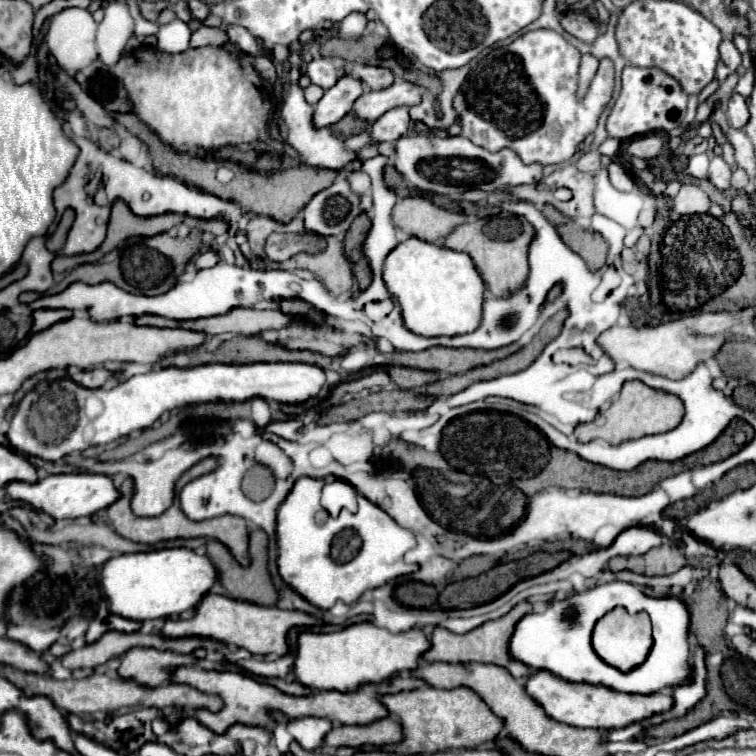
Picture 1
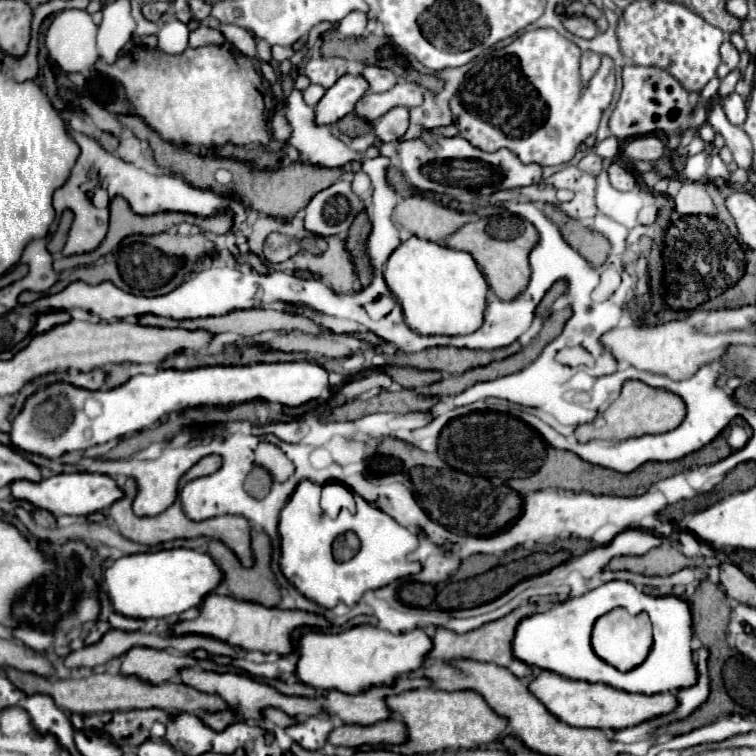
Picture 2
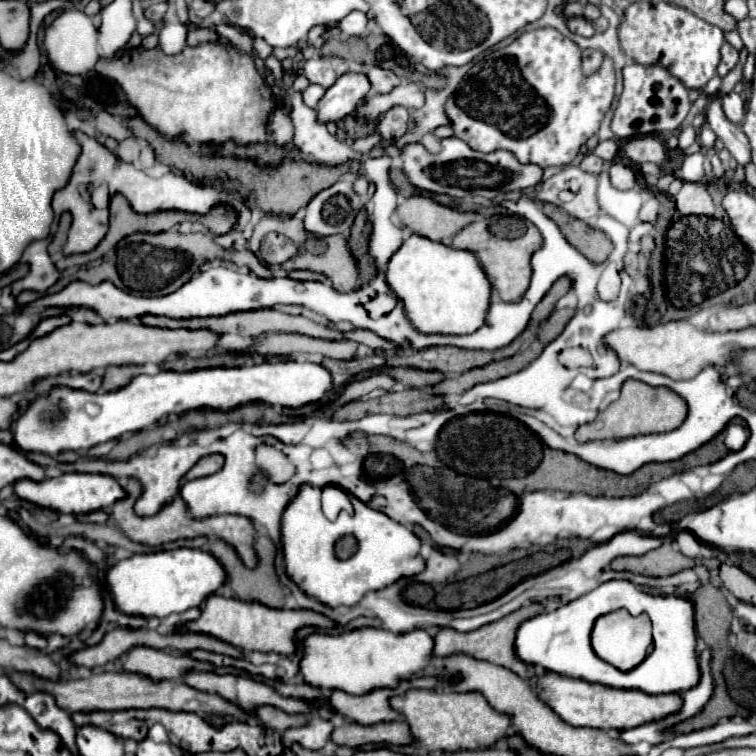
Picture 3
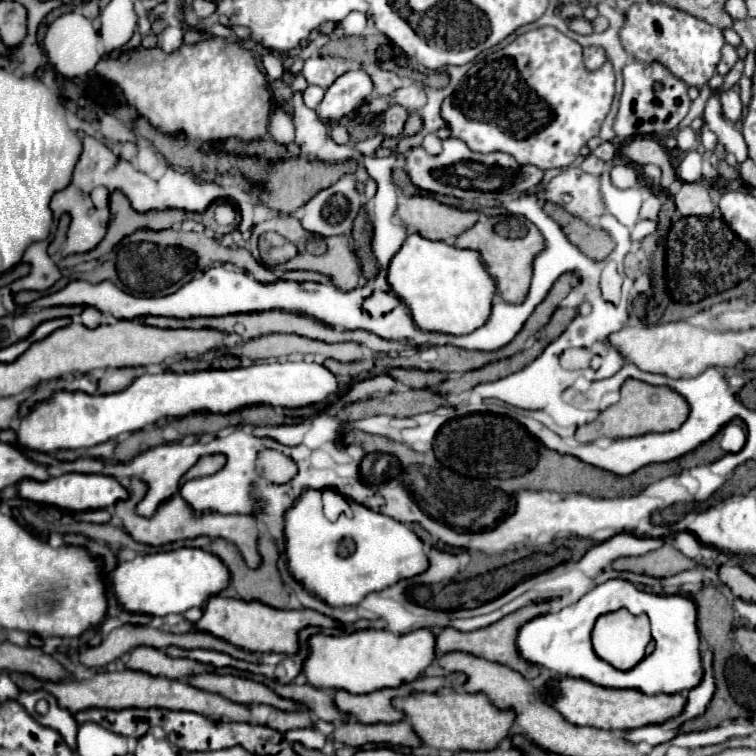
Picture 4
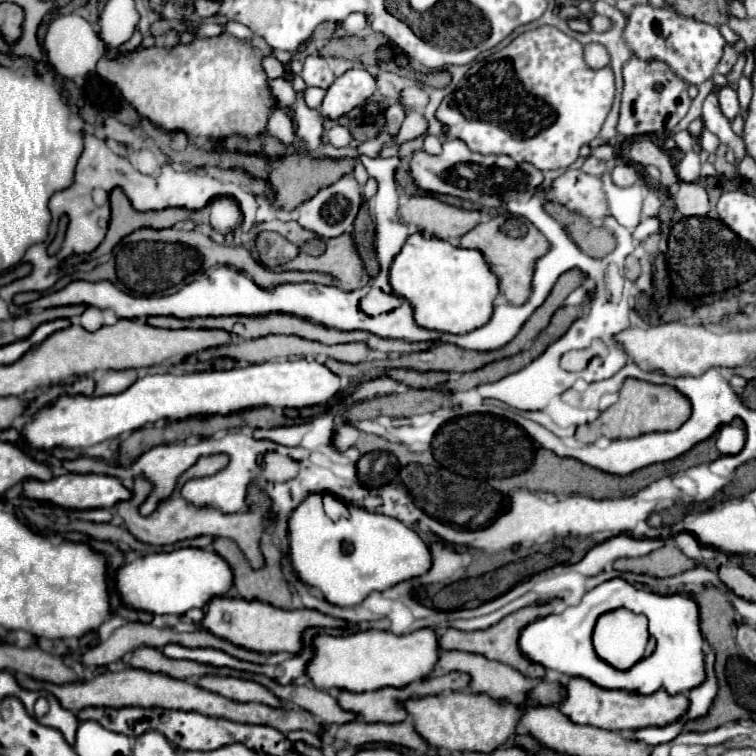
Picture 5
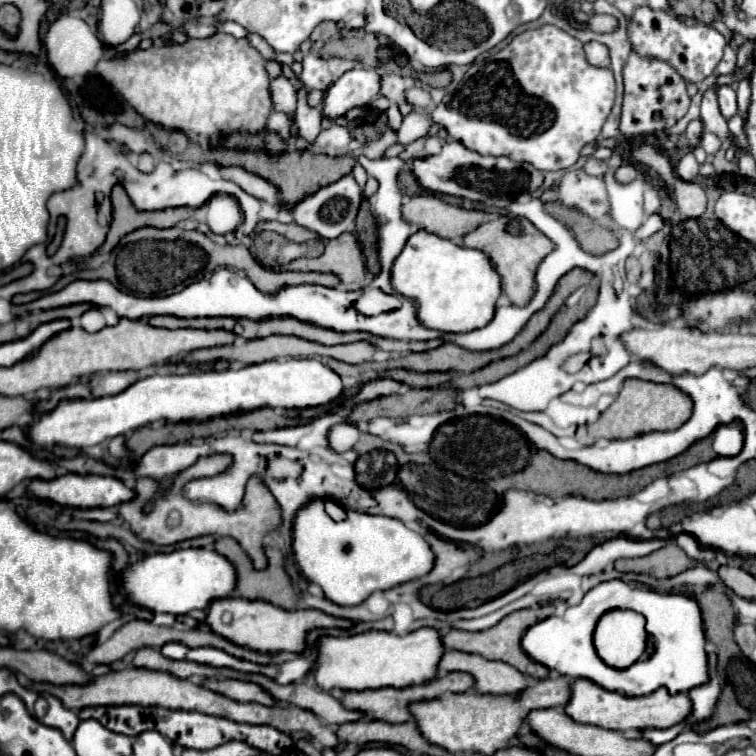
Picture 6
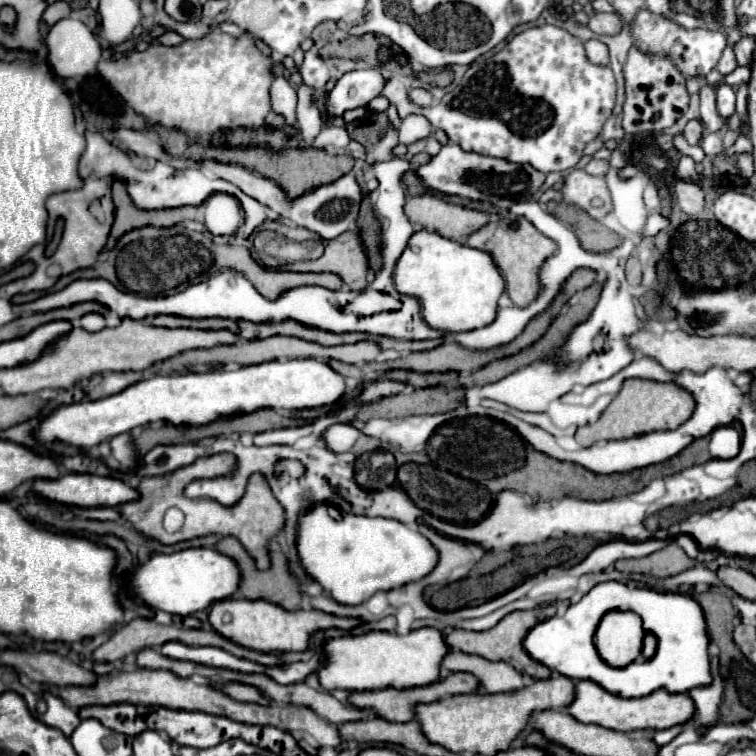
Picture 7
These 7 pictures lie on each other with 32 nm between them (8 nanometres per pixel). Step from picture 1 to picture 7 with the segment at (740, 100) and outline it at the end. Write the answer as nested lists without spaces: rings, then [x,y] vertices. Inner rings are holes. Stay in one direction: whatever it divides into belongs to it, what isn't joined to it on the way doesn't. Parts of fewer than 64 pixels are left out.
[[[728,84],[716,86],[716,108],[722,118],[730,118],[734,114],[734,104],[736,104],[736,94]]]

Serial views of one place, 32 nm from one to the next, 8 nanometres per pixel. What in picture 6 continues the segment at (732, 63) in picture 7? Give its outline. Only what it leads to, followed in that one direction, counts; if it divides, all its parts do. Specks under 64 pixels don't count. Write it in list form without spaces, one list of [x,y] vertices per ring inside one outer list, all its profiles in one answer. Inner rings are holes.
[[[730,46],[724,48],[724,56],[716,70],[718,70],[718,74],[732,74],[736,70],[736,52]]]

